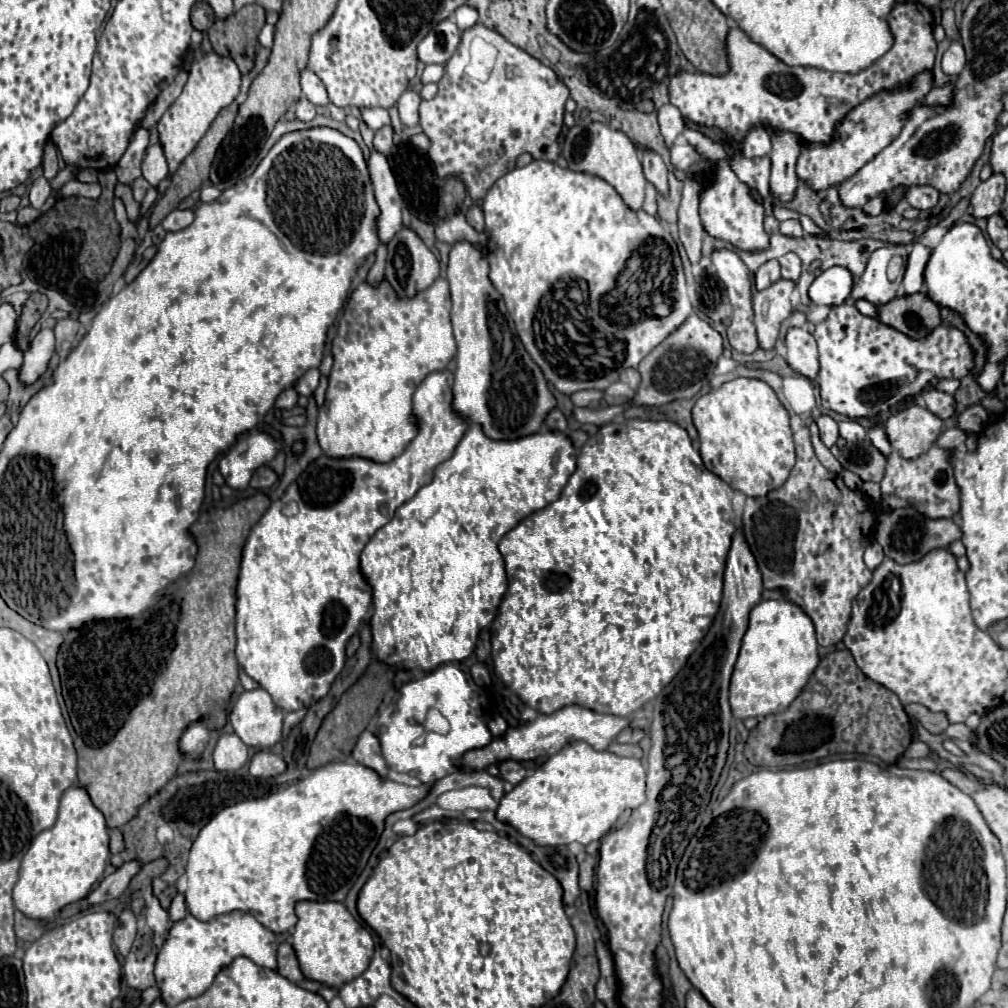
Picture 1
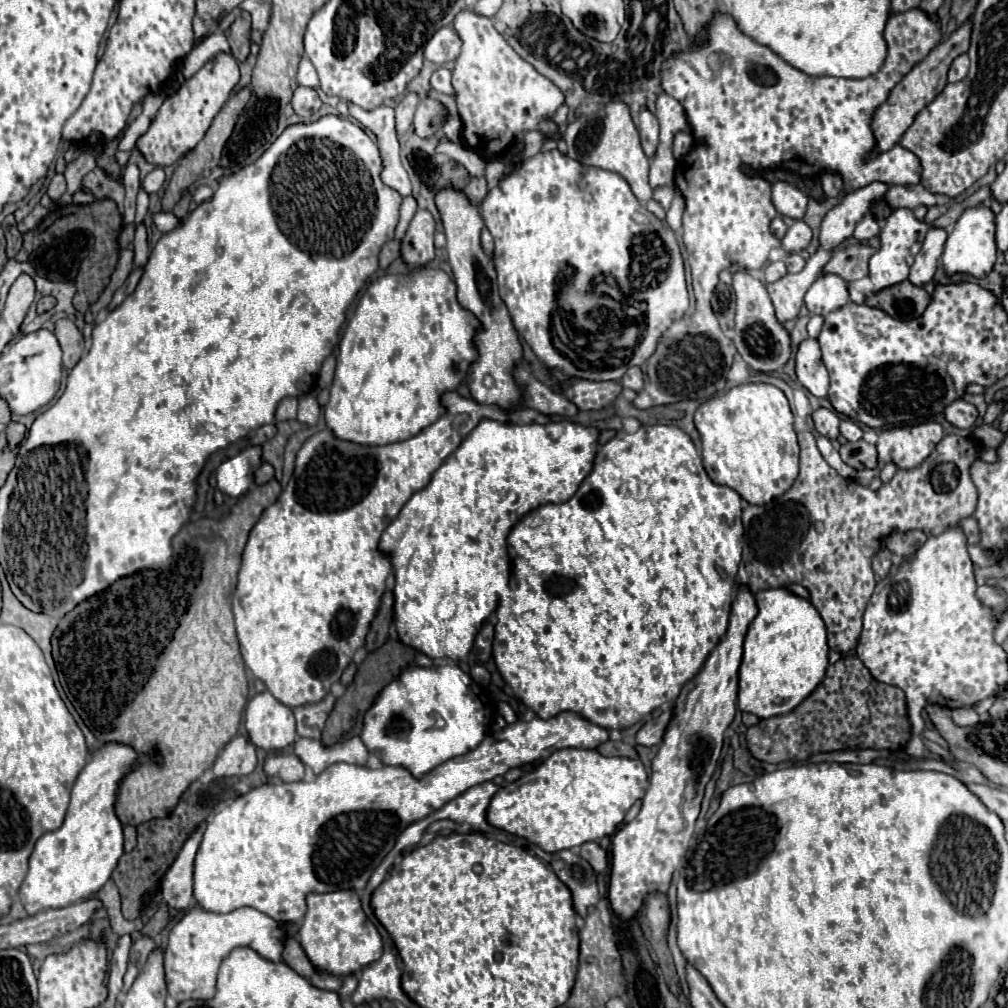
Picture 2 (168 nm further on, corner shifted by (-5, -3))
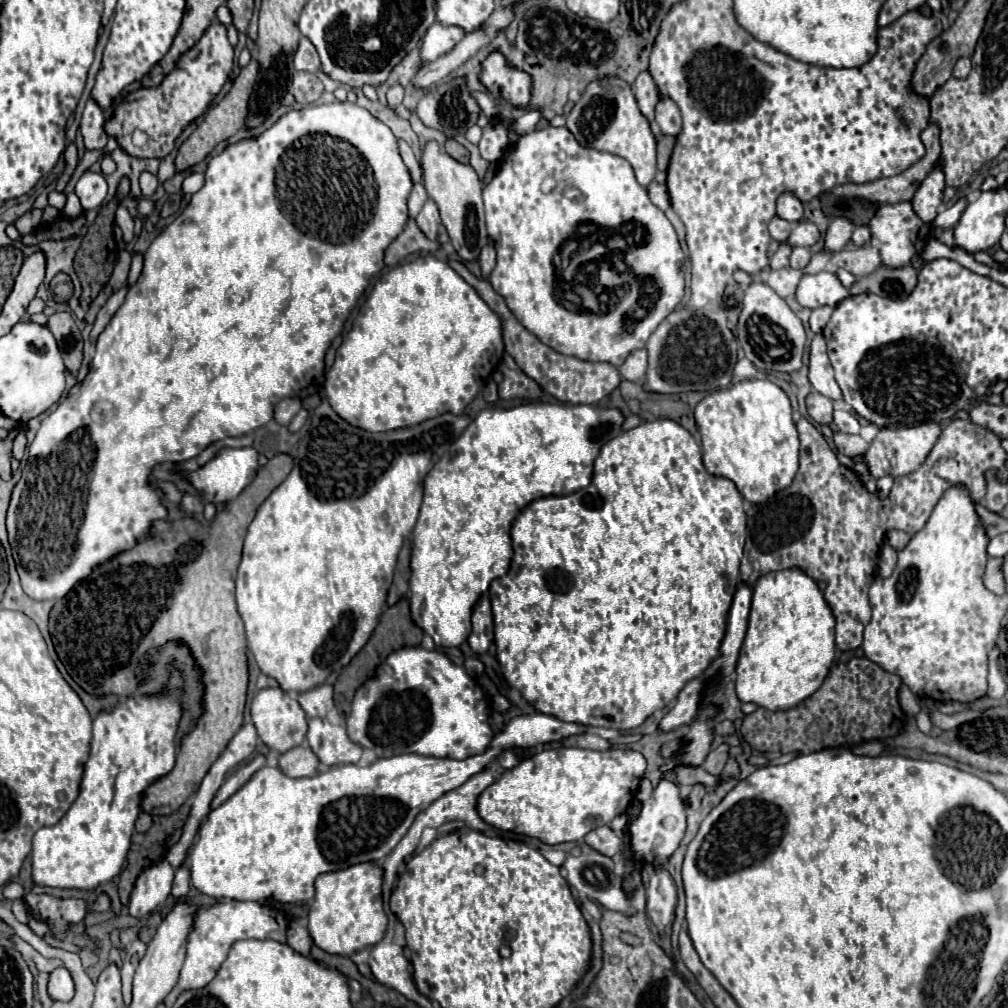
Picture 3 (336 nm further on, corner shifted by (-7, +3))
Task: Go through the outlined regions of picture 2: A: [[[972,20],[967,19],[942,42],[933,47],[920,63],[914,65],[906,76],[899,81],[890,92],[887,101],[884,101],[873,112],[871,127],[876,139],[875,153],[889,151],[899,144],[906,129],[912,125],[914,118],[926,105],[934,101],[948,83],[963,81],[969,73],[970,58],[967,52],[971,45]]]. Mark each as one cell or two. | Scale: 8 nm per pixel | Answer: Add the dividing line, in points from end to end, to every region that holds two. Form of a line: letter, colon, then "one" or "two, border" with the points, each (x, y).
A: two, border (966, 54), (960, 54), (949, 66), (946, 75), (948, 82)

